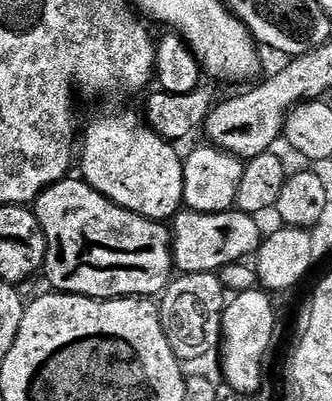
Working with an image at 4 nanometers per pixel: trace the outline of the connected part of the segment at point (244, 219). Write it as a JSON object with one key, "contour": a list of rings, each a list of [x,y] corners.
{"contour":[[[188,208],[182,209],[172,219],[173,265],[181,274],[221,272],[224,266],[240,258],[256,255],[263,241],[263,233],[257,227],[258,219],[240,210],[224,210],[218,214],[200,214]]]}

